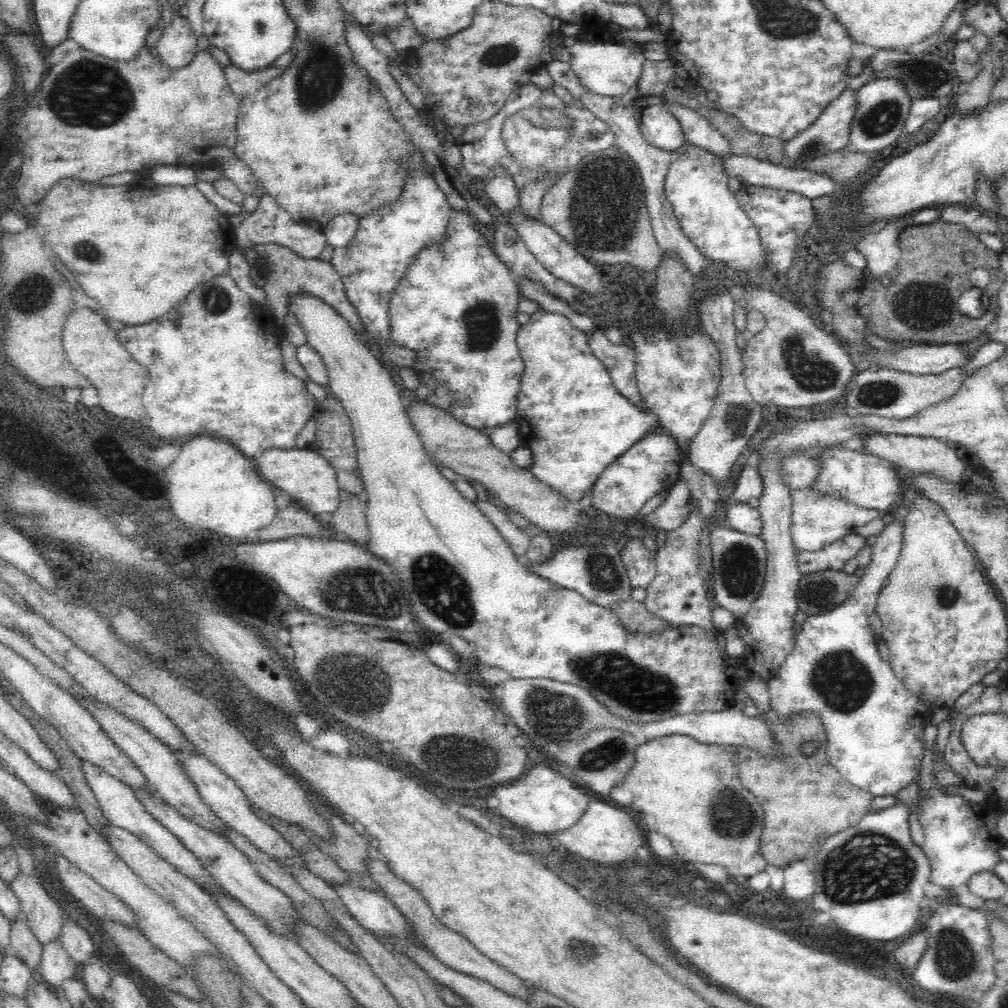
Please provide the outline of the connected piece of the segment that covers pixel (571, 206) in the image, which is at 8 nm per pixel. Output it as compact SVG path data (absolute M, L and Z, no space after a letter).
M616 146L586 156L576 168L560 176L542 200L540 220L596 266L634 262L638 268L658 274L662 248L652 228L644 182L628 154Z

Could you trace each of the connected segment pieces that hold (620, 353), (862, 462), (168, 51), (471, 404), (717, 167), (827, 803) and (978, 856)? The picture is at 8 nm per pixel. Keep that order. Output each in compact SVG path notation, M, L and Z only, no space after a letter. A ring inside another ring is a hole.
M592 330L588 334L588 344L598 360L604 362L604 368L608 368L608 374L612 376L612 384L632 402L646 406L642 400L638 386L636 386L636 360L634 360L634 348L624 344L612 344L602 330Z
M832 446L832 452L828 450L822 454L822 470L810 488L826 494L838 494L840 498L848 498L862 508L890 512L902 496L902 482L898 478L900 474L900 470L890 466L886 460L880 460L876 454L862 454L858 450L846 450L844 446Z
M178 16L168 28L164 28L156 50L162 66L168 66L170 70L188 66L200 54L198 36L190 30L190 22L186 16Z
M460 210L452 222L448 220L444 238L438 244L420 248L388 300L390 338L394 344L416 354L410 370L418 374L422 386L432 388L434 394L428 402L440 406L440 410L448 410L448 414L478 430L494 430L518 418L518 392L526 368L516 342L522 328L516 322L520 304L518 286L494 252L488 240L476 230L474 216Z
M686 144L684 152L670 164L670 172L664 182L664 196L672 206L684 234L698 246L698 250L706 258L724 262L728 266L728 272L732 274L768 266L758 228L752 224L750 216L740 210L736 194L728 190L728 182L730 178L728 166L724 166L724 158L716 158L716 154Z
M770 710L770 714L760 714L760 718L768 722L780 738L782 752L790 762L772 760L752 748L738 748L736 754L732 754L732 760L736 762L740 780L744 780L744 788L748 788L760 804L764 804L764 812L768 812L768 824L764 824L764 856L768 856L768 864L786 868L792 860L816 854L820 844L832 836L832 832L840 832L840 828L848 828L848 824L856 824L864 814L870 814L870 800L874 794L844 780L838 768L830 764L826 754L826 736L818 716L798 716L792 722L792 728L790 724L780 722L774 710ZM804 742L814 742L820 750L806 756L800 752Z
M936 762L934 766L934 778L938 782L938 788L932 788L926 792L926 796L920 798L920 824L924 828L924 844L922 850L930 860L930 880L946 890L956 890L960 886L968 886L968 882L982 874L992 872L996 864L1000 864L998 850L1006 846L1006 842L996 836L996 812L990 808L982 808L978 804L966 802L962 796L946 796L940 792L940 786L958 786L966 784L958 778L958 774L952 770L946 762Z

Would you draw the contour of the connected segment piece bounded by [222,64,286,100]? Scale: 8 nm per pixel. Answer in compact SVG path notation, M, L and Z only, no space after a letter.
M222 66L222 72L226 76L226 82L230 84L230 88L234 90L234 94L244 100L248 96L254 96L254 92L258 92L262 86L266 86L270 80L274 80L276 76L284 74L286 68L264 68L258 72L244 72L238 66Z

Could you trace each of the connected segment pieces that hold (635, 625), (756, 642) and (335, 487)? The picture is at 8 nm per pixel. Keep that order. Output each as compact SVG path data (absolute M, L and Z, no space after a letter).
M636 600L614 602L612 604L612 612L616 614L616 618L620 620L620 624L626 630L632 630L636 634L652 634L656 630L662 630L662 628L670 626L662 618L650 614L646 610L644 602L636 602Z
M762 464L758 468L764 480L764 492L762 492L758 508L764 522L762 540L766 542L766 550L768 550L766 578L748 614L736 622L738 636L746 646L738 662L744 664L750 676L760 676L762 680L774 680L780 666L786 662L792 650L796 650L796 632L792 628L796 624L794 622L796 612L800 610L796 592L800 590L800 576L802 576L798 560L796 560L796 546L792 540L792 496L790 494L794 490L782 484L780 476L776 476L774 466L776 464Z
M270 448L268 452L262 452L262 456L256 456L254 462L258 464L258 472L266 480L270 480L274 486L282 488L284 492L288 492L292 496L292 500L306 512L320 516L322 512L334 514L340 508L340 484L338 484L336 468L332 468L332 464L328 464L328 460L322 454L312 452L310 448L304 448L304 450Z

